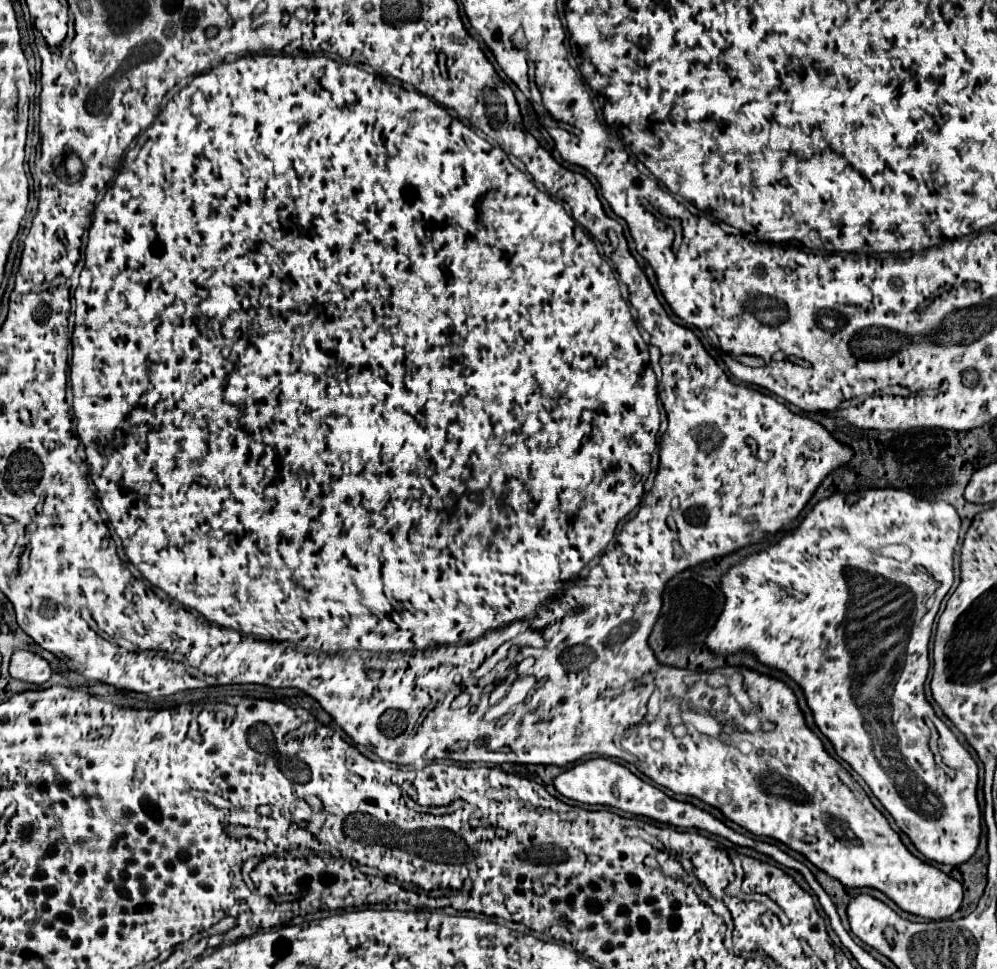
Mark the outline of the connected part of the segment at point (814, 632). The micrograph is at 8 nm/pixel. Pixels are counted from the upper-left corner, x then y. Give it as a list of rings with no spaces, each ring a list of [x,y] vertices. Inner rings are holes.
[[[872,488],[862,492],[860,500],[856,494],[834,494],[814,506],[814,510],[804,518],[804,522],[790,534],[788,538],[782,538],[778,544],[770,546],[768,550],[762,550],[754,556],[748,556],[746,560],[738,562],[728,570],[728,574],[722,580],[722,592],[726,596],[724,612],[720,612],[720,620],[716,622],[716,628],[706,636],[706,644],[714,652],[722,654],[732,654],[738,650],[752,650],[756,658],[762,664],[768,664],[772,668],[778,668],[786,672],[792,680],[796,680],[808,700],[808,706],[814,712],[814,722],[822,730],[822,734],[834,744],[836,754],[846,760],[870,786],[874,796],[882,802],[882,806],[894,816],[896,824],[900,830],[912,840],[912,844],[928,858],[936,862],[944,862],[950,866],[960,866],[966,862],[978,846],[978,836],[980,836],[980,808],[976,800],[976,786],[978,786],[978,766],[972,760],[972,756],[962,748],[962,744],[956,740],[956,736],[944,726],[944,722],[938,718],[934,708],[928,704],[924,696],[924,680],[928,674],[928,640],[930,640],[930,630],[934,624],[934,618],[938,614],[942,598],[948,594],[952,582],[954,582],[954,572],[952,572],[952,556],[954,556],[954,546],[958,542],[958,532],[960,532],[960,516],[956,508],[948,502],[928,502],[912,496],[910,492],[904,490],[894,490],[894,488]],[[846,640],[872,640],[872,646],[852,646],[848,648]],[[874,644],[888,644],[888,660],[882,656],[882,646]],[[926,719],[933,722],[935,729],[940,734],[940,754],[946,766],[950,766],[956,776],[950,778],[942,768],[936,766],[934,756],[930,752],[928,740],[930,740],[931,730],[926,726]]]

